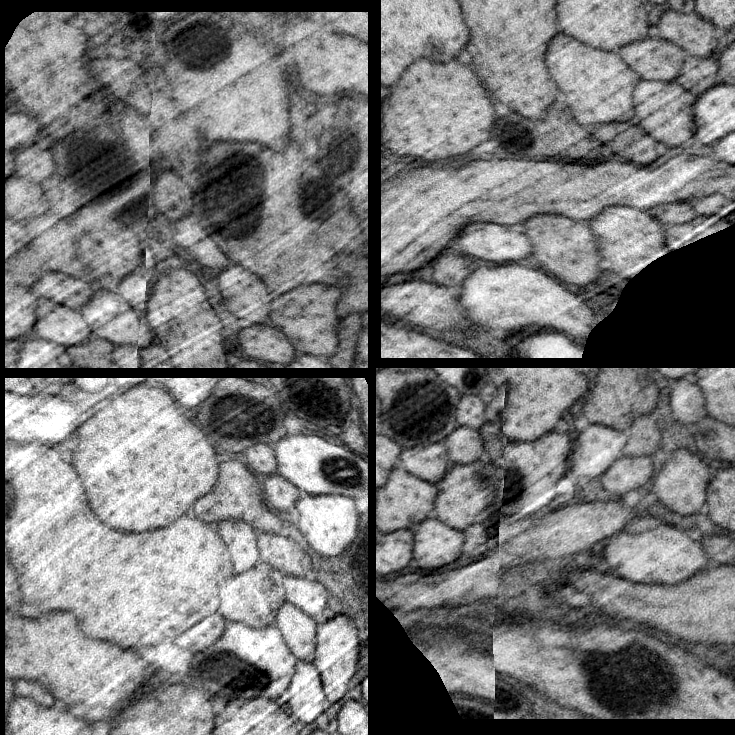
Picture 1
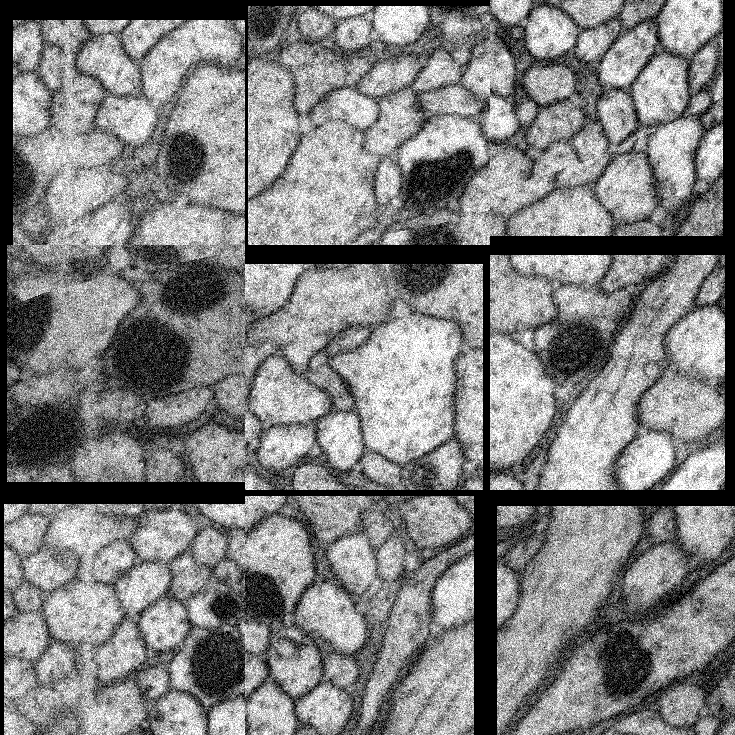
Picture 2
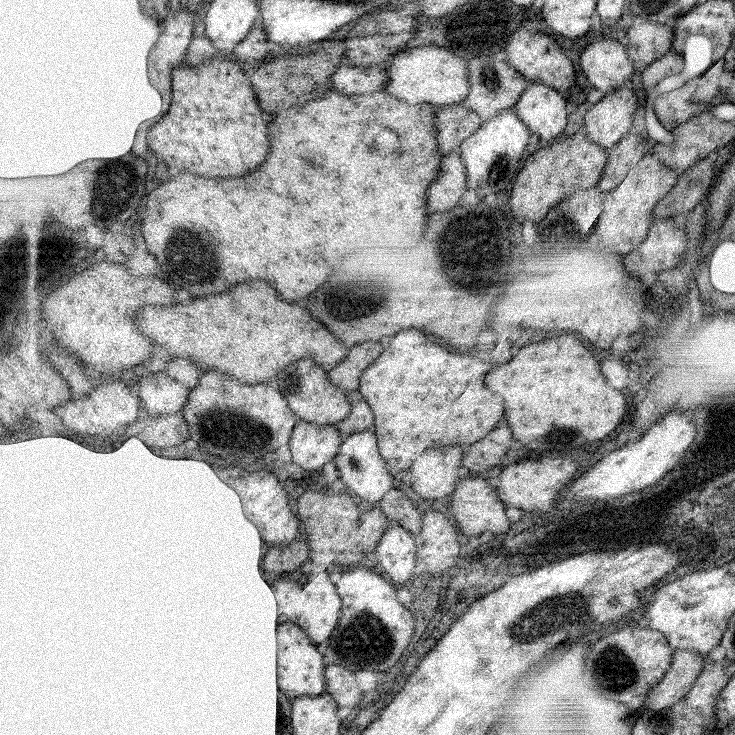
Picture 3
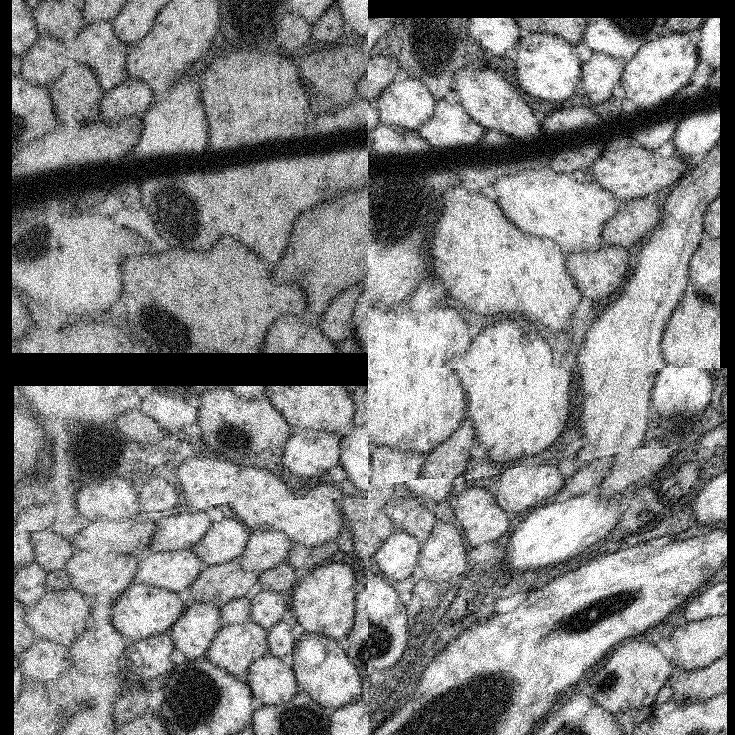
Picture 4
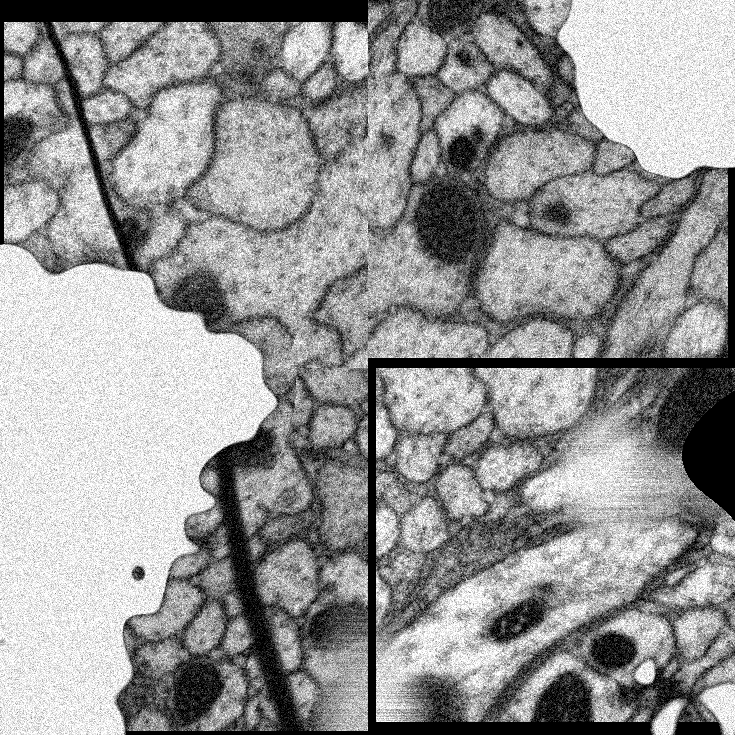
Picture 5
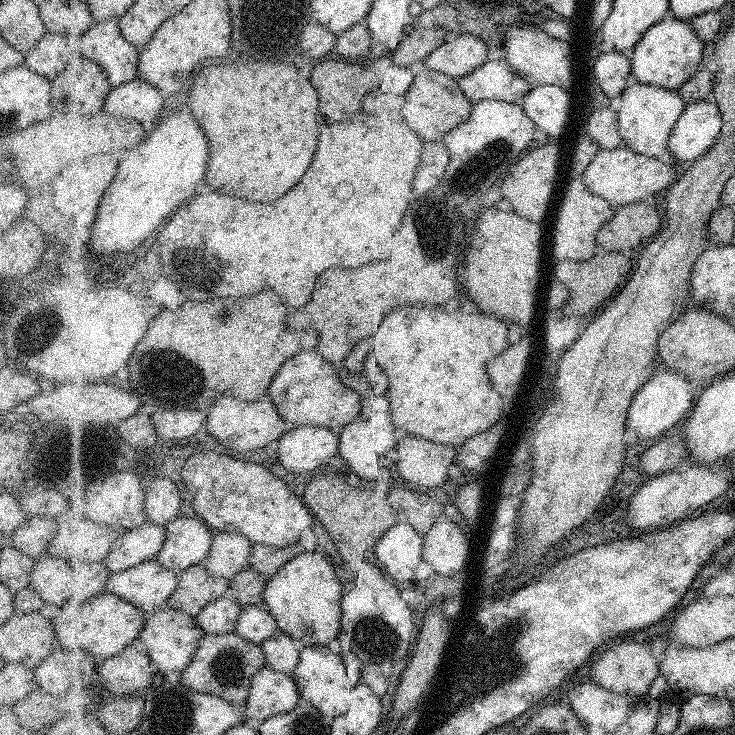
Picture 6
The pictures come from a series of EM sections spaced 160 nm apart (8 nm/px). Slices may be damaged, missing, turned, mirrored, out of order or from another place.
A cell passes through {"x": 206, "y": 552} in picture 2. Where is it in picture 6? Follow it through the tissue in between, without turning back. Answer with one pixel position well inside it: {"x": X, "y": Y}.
{"x": 231, "y": 555}

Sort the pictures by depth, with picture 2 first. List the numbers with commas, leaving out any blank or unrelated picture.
2, 1, 6, 4, 5, 3

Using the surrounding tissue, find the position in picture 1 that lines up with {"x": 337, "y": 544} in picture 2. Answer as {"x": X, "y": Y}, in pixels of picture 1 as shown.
{"x": 593, "y": 418}

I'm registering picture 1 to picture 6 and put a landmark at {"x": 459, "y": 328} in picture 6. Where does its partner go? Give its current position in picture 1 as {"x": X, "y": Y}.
{"x": 438, "y": 22}

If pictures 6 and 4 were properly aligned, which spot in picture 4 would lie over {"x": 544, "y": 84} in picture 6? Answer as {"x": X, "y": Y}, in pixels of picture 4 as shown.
{"x": 488, "y": 129}

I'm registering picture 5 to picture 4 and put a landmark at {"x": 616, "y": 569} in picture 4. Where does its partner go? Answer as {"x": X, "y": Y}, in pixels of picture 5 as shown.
{"x": 602, "y": 547}

